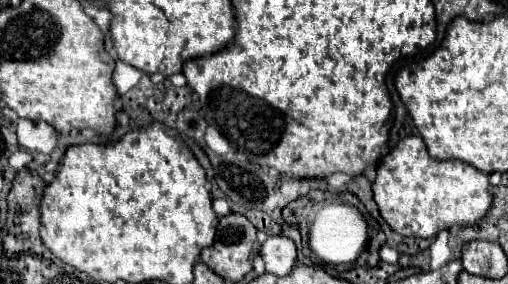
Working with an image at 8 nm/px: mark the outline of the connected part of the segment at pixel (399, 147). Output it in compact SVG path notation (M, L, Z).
M418 133L400 139L388 155L376 165L376 181L372 183L374 201L392 231L404 237L434 237L440 229L452 225L474 225L484 217L492 195L486 173L472 169L458 159L438 161L426 151Z

